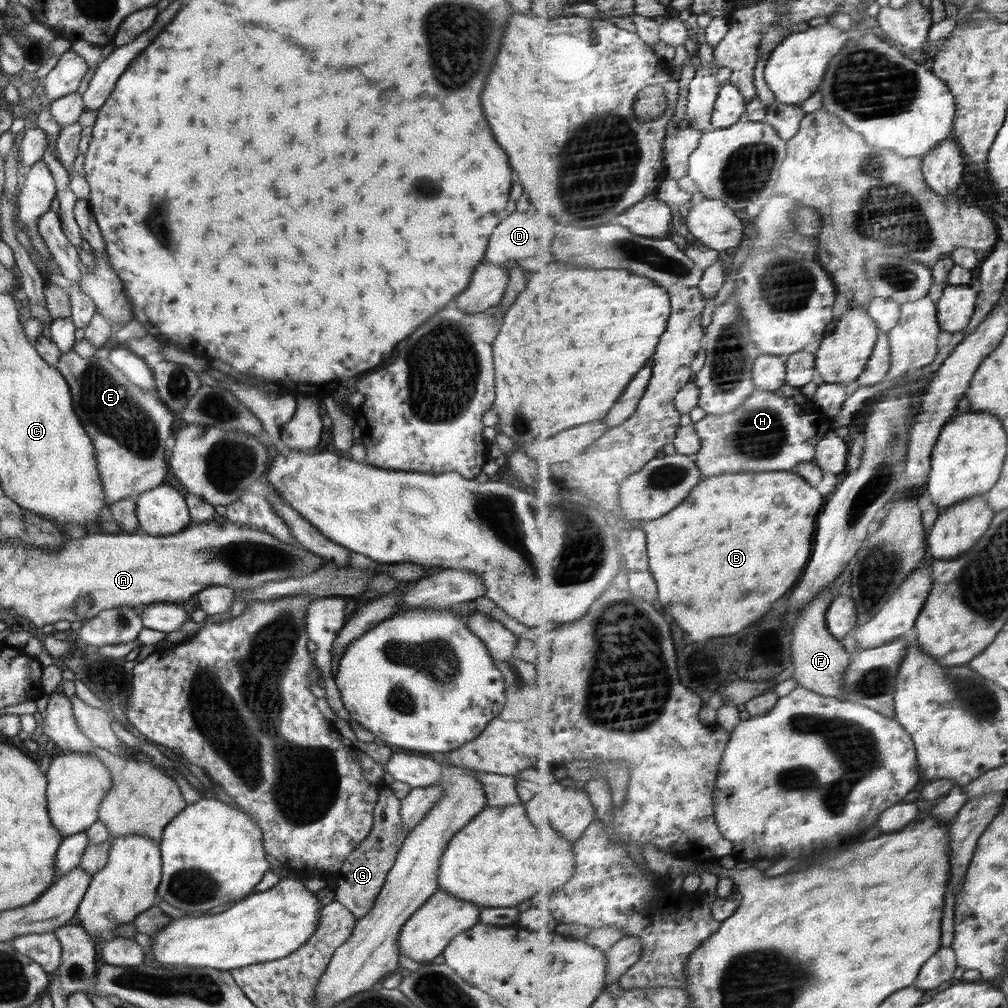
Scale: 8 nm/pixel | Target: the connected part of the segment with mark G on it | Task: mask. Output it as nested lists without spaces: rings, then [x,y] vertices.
[[[384,785],[379,792],[373,810],[373,828],[368,837],[344,860],[339,871],[338,880],[335,881],[335,900],[340,902],[357,919],[362,918],[370,909],[385,883],[387,873],[392,869],[398,851],[408,837],[408,829],[402,828],[401,800]]]

